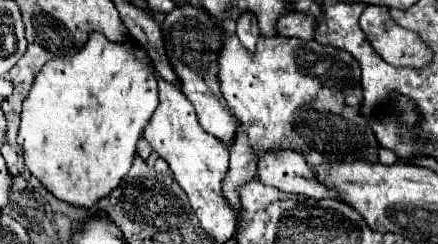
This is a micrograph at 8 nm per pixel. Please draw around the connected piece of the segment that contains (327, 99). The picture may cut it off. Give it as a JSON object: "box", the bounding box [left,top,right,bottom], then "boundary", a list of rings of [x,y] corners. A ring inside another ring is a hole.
{"box":[219,35,379,211],"boundary":[[[235,35],[227,37],[227,43],[223,43],[223,51],[219,53],[221,93],[227,105],[231,107],[231,111],[235,113],[235,117],[241,121],[235,143],[229,149],[231,161],[229,161],[227,177],[223,181],[223,195],[227,197],[231,207],[241,211],[237,189],[255,175],[259,155],[267,155],[267,151],[283,151],[283,149],[299,151],[313,167],[321,163],[335,165],[339,161],[351,163],[355,159],[377,163],[379,143],[375,139],[369,121],[361,113],[363,89],[359,79],[361,79],[359,61],[351,53],[331,45],[277,35],[273,39],[259,39],[257,51],[249,53],[241,47]]]}

